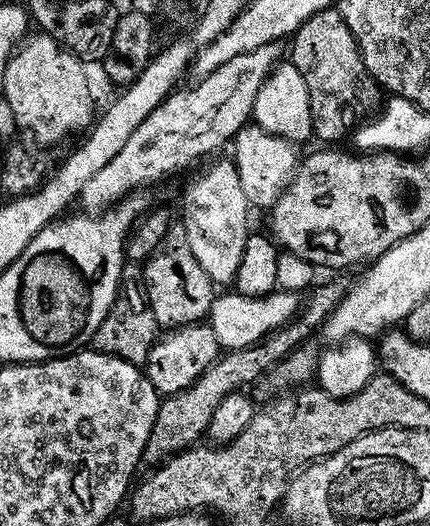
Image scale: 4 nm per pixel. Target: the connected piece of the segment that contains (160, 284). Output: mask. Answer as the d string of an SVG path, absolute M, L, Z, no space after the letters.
M181 224L170 225L163 243L143 265L143 288L145 300L149 302L149 310L155 315L158 326L173 330L182 325L195 325L208 318L215 286L213 280L199 267L195 255L191 255L191 243L187 243L187 235Z

